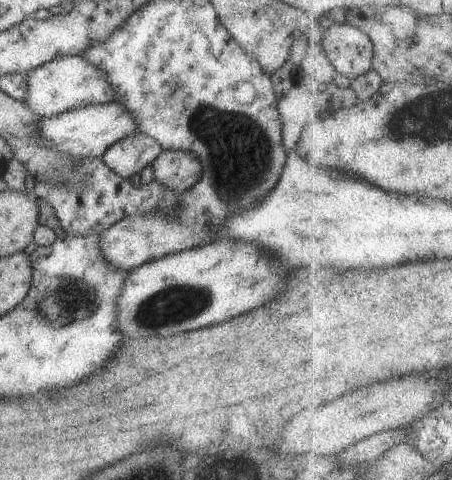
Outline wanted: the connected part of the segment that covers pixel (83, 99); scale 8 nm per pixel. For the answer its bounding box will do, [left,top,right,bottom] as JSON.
[26,55,114,117]

